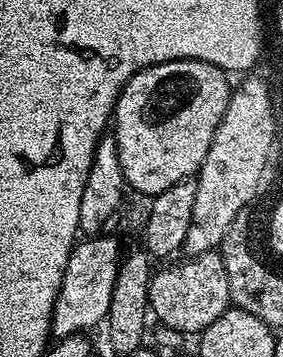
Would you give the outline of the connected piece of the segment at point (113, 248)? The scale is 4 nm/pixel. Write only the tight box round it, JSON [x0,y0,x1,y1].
[51,235,121,338]

